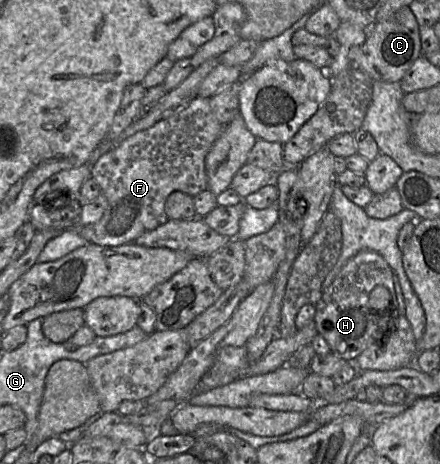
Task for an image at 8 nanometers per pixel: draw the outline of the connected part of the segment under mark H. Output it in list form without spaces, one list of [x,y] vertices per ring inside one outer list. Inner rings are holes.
[[[363,250],[351,257],[332,284],[324,289],[322,299],[317,303],[315,322],[319,334],[325,337],[334,354],[355,362],[370,345],[388,337],[388,323],[394,325],[399,318],[395,277],[383,256],[372,250]],[[378,285],[386,286],[391,292],[388,308],[376,310],[370,304],[371,293]]]

